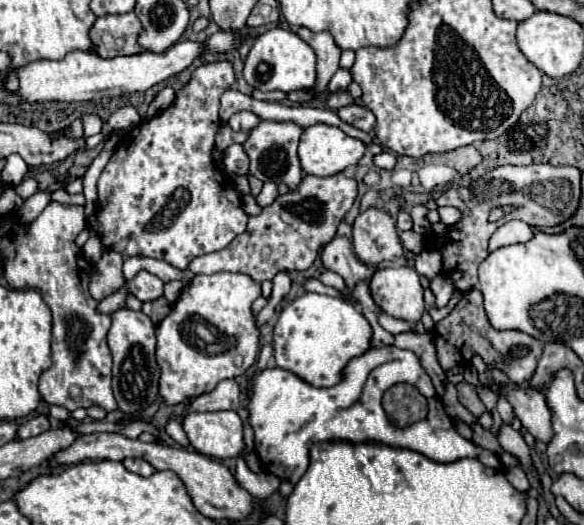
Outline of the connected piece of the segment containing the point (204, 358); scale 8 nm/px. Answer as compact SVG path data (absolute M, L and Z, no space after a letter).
M220 271L214 275L194 275L180 291L170 313L156 325L156 363L160 367L160 397L168 405L178 405L194 395L212 391L222 379L246 373L258 355L260 331L254 325L252 303L260 297L260 283L246 273Z

